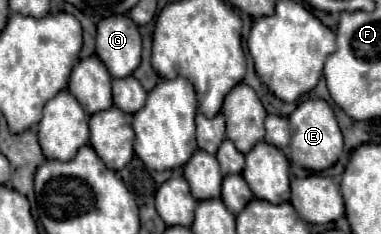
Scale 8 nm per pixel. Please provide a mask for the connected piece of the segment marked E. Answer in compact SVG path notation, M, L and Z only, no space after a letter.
M307 99L289 115L291 123L291 161L309 171L323 171L337 163L343 153L343 135L335 113L323 99Z

